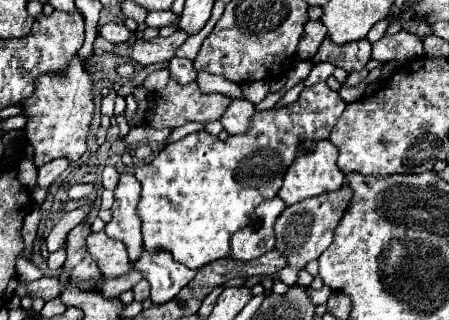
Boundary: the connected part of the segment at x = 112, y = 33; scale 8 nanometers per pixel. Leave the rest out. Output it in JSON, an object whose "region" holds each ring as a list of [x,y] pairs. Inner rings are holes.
{"region":[[[106,24],[100,30],[100,36],[109,42],[125,42],[131,36],[131,30],[125,24]]]}

